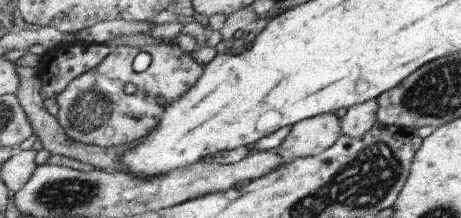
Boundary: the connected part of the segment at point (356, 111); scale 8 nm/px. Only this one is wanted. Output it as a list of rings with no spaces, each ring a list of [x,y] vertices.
[[[376,98],[353,104],[346,109],[340,122],[340,133],[349,137],[359,137],[364,134],[376,121],[378,103]]]

